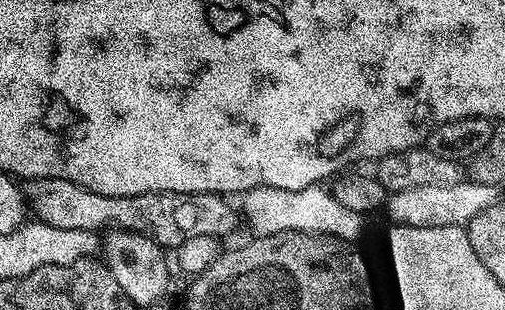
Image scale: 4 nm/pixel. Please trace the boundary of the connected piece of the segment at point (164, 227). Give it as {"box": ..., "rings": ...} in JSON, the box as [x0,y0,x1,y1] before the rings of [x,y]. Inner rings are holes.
{"box":[21,179,235,249],"rings":[[[24,179],[21,183],[21,190],[23,193],[23,198],[25,200],[26,206],[29,208],[30,214],[31,211],[36,220],[38,222],[44,223],[45,225],[53,225],[53,229],[85,229],[86,231],[94,231],[96,232],[99,227],[106,228],[110,225],[112,228],[120,229],[123,231],[134,231],[136,235],[142,237],[144,240],[150,241],[152,239],[155,243],[160,243],[163,247],[168,247],[168,249],[174,249],[179,246],[183,242],[186,241],[187,238],[197,237],[198,234],[207,234],[216,237],[223,237],[223,234],[226,233],[227,230],[230,229],[231,226],[235,223],[235,215],[231,212],[231,207],[226,198],[222,195],[214,195],[213,193],[209,193],[208,191],[194,191],[193,193],[181,193],[180,191],[146,191],[145,193],[141,193],[140,195],[102,195],[101,193],[93,193],[89,189],[85,189],[81,185],[77,185],[73,181],[65,181],[64,179]]]}

